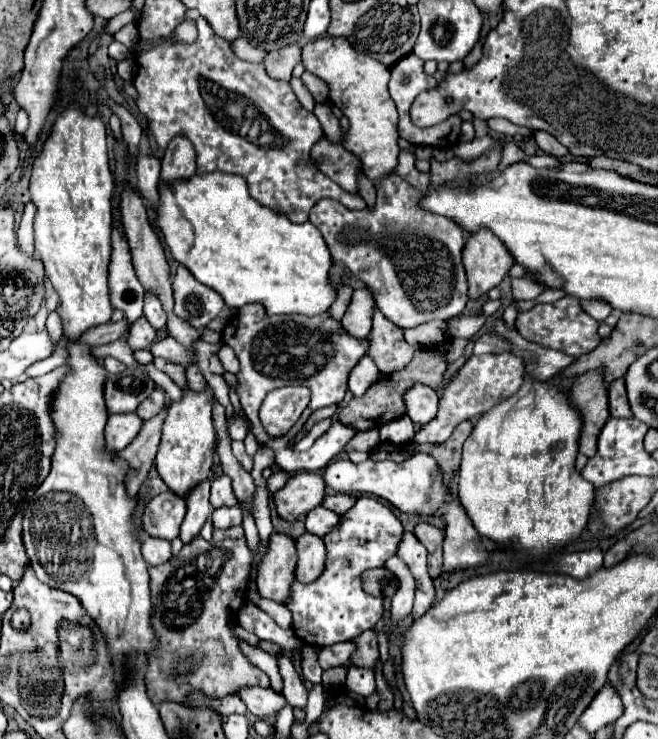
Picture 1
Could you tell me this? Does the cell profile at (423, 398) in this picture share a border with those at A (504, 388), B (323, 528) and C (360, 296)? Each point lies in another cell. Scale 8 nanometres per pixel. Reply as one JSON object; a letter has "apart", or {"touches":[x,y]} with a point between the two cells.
{"A":{"touches":[433,416]},"B":"apart","C":"apart"}

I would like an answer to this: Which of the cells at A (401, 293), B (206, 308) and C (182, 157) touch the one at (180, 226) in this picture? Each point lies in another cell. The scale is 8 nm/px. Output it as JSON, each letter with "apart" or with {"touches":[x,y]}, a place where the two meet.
{"A":{"touches":[323,239]},"B":{"touches":[205,285]},"C":{"touches":[177,179]}}

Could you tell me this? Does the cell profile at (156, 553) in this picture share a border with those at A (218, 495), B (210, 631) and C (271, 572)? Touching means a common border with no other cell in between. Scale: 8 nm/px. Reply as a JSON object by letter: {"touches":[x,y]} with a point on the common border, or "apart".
{"A":"apart","B":{"touches":[161,563]},"C":"apart"}

